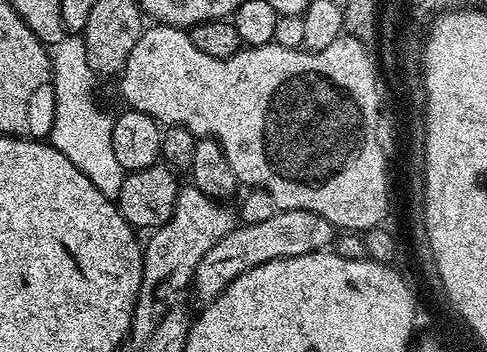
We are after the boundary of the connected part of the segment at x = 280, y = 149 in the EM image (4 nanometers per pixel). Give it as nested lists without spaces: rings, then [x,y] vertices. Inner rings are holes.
[[[152,25],[145,30],[138,45],[134,45],[134,53],[130,53],[123,71],[118,75],[118,81],[120,81],[120,95],[128,102],[125,104],[131,110],[146,113],[164,127],[184,127],[191,135],[219,139],[220,147],[226,153],[226,161],[230,161],[230,169],[237,180],[245,188],[260,187],[266,193],[270,193],[270,197],[274,197],[274,205],[277,209],[281,211],[302,209],[310,213],[318,213],[318,217],[326,217],[326,221],[330,221],[333,228],[341,232],[363,233],[371,227],[381,226],[390,211],[390,204],[386,202],[384,195],[384,158],[378,134],[379,85],[382,82],[382,75],[381,72],[375,71],[372,62],[369,62],[370,56],[361,50],[361,46],[352,42],[352,35],[342,34],[340,38],[330,41],[330,45],[326,45],[326,49],[321,51],[286,49],[282,45],[271,42],[261,47],[245,46],[230,57],[219,59],[209,57],[206,53],[198,53],[187,30]]]

